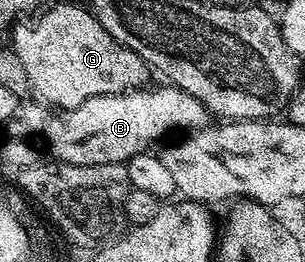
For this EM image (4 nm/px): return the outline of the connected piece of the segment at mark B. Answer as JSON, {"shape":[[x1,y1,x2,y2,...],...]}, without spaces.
{"shape":[[168,83,162,84,162,89,130,89,124,93,112,93,102,97,92,97,74,109,62,109,54,112,49,118,47,127,43,132,43,139,49,144,48,156,55,161,62,161,68,165,102,165,111,163,120,165,130,161,135,155,154,148,156,141,164,142,168,133,176,129,181,131,196,131,204,129,210,124,211,114,199,99,187,95,183,90]]}

